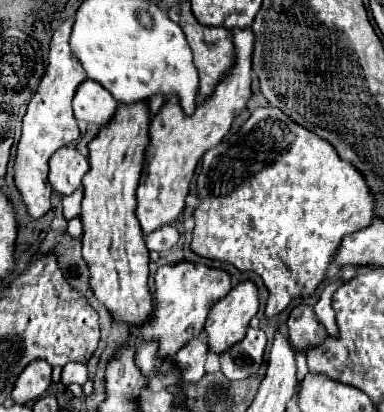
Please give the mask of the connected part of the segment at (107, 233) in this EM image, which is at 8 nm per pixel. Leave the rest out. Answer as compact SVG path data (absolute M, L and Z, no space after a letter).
M138 101L134 105L118 105L114 117L98 131L98 135L88 143L88 161L90 171L82 179L83 190L78 189L72 195L63 197L63 214L66 219L72 219L81 213L82 201L82 257L90 269L90 289L94 297L110 311L112 321L118 325L128 325L130 329L142 329L152 319L154 311L154 297L148 287L148 249L144 235L140 231L138 219L134 215L136 209L136 187L146 159L146 147L150 145L150 109L148 101Z

